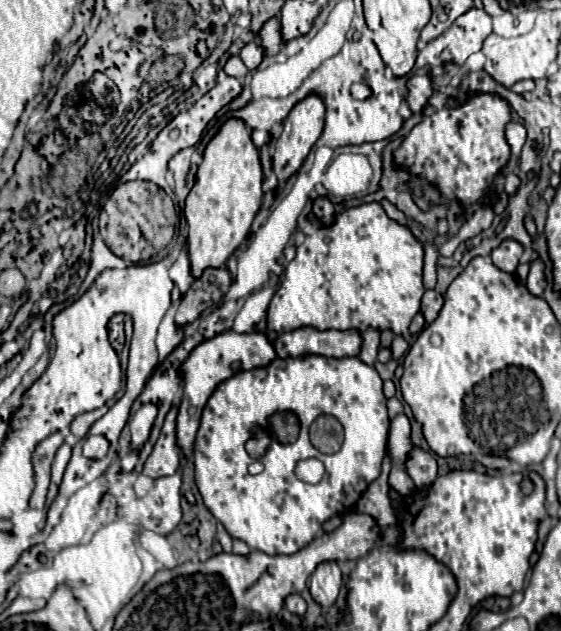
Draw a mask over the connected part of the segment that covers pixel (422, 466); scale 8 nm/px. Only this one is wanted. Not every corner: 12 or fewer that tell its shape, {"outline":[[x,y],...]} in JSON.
{"outline":[[418,447],[404,467],[418,489],[438,477],[436,459]]}

